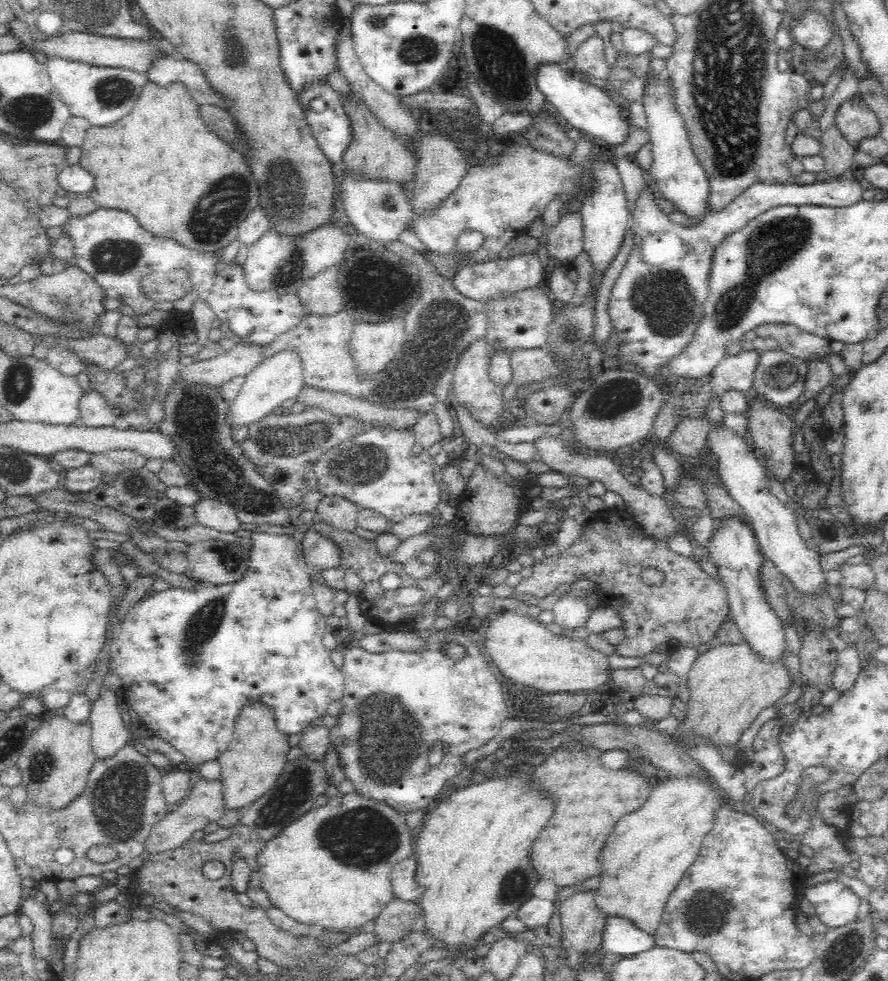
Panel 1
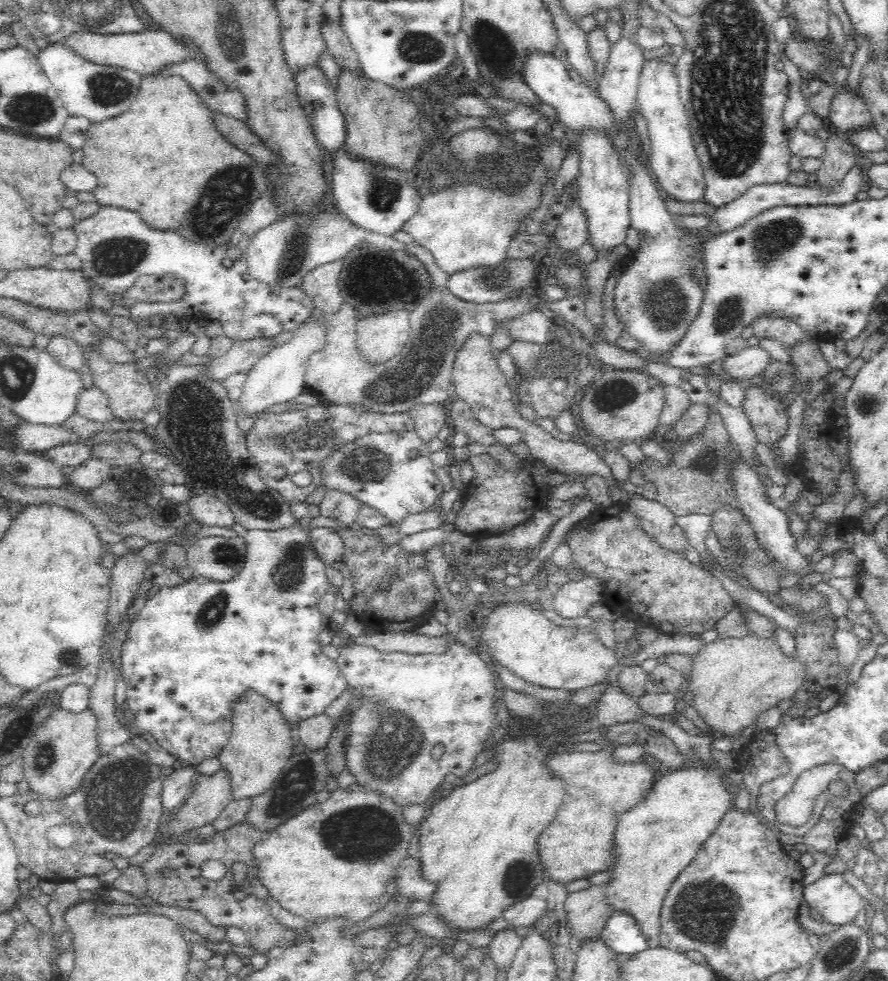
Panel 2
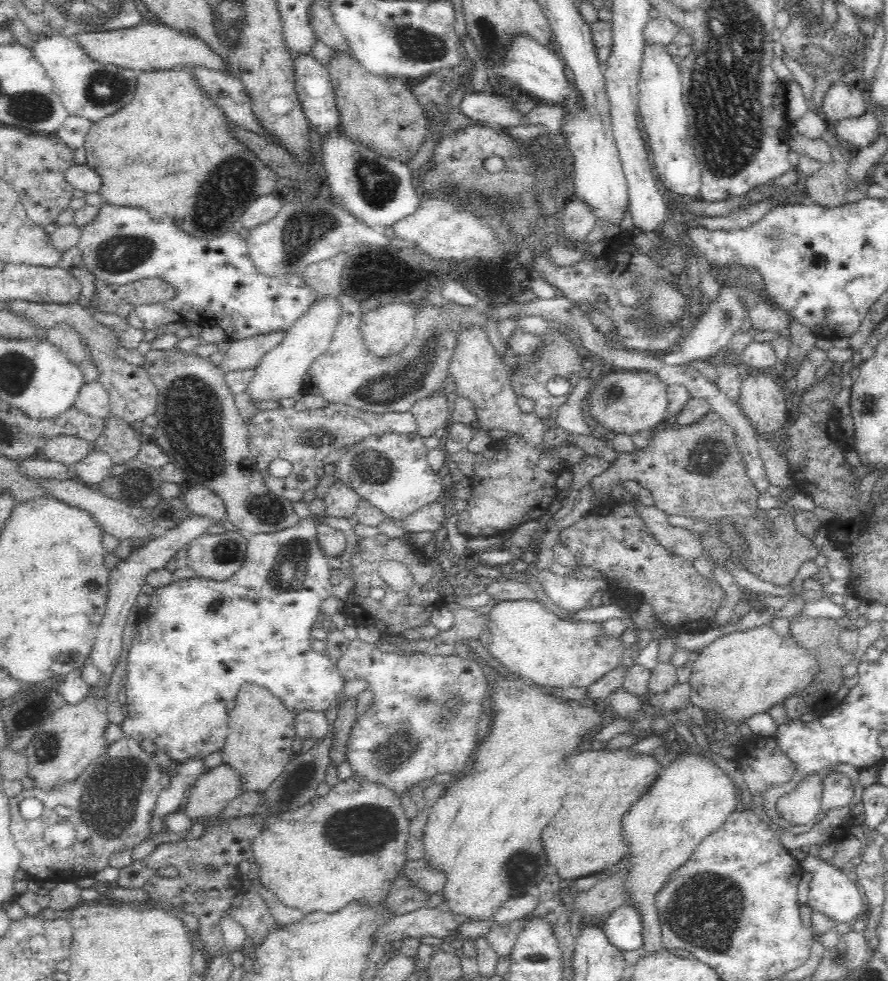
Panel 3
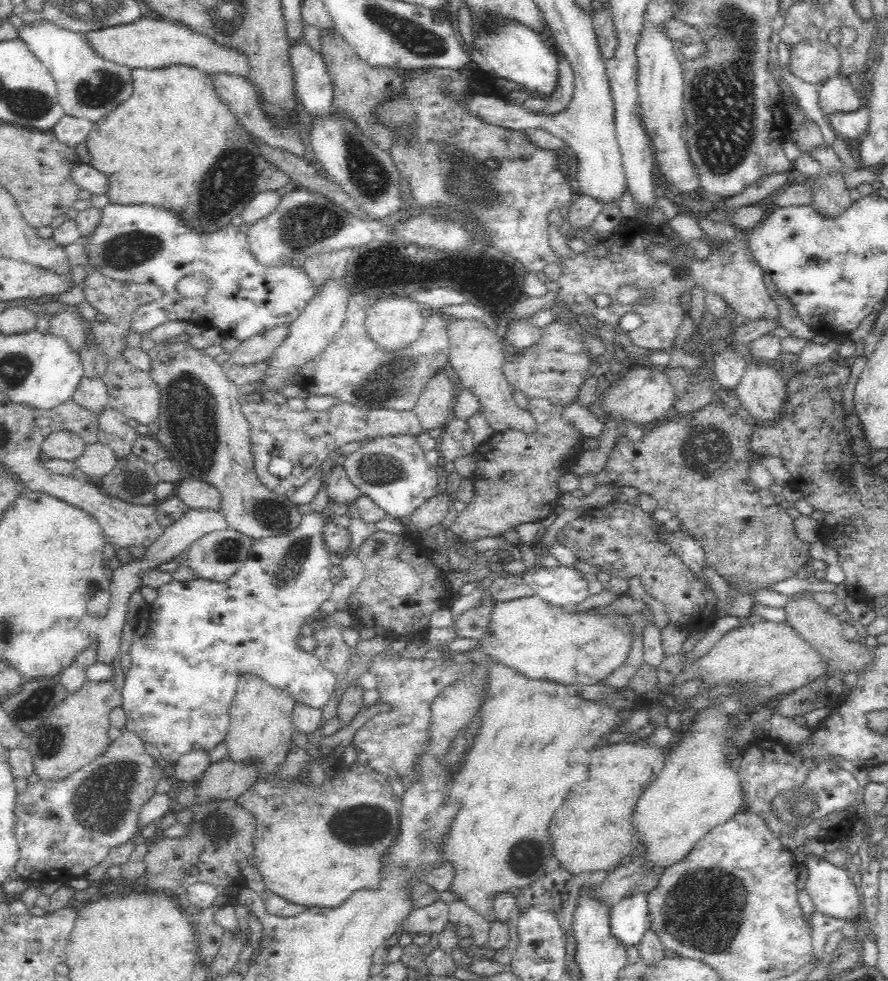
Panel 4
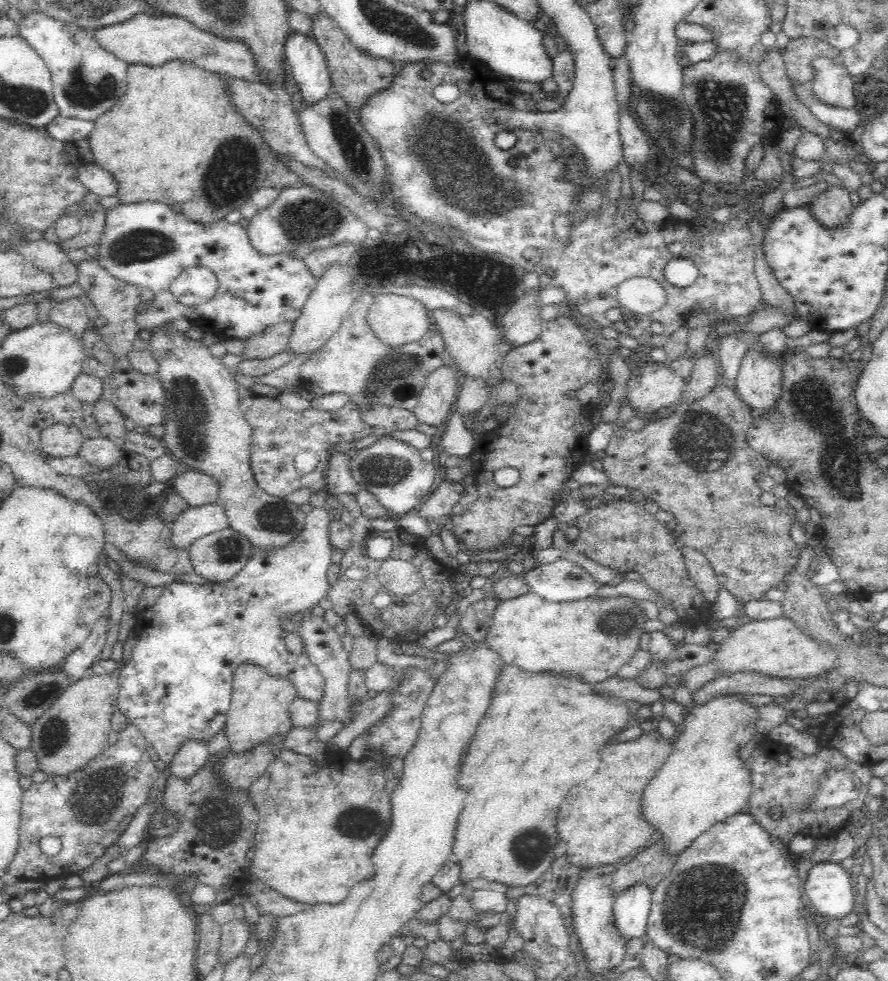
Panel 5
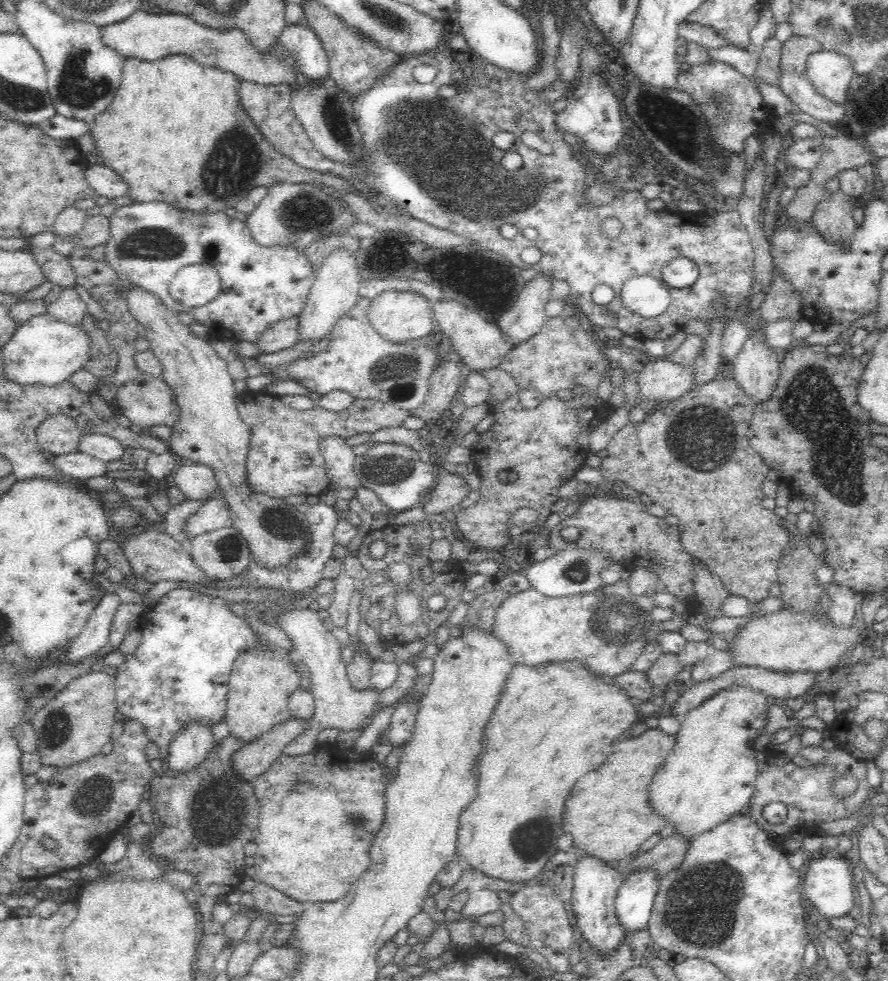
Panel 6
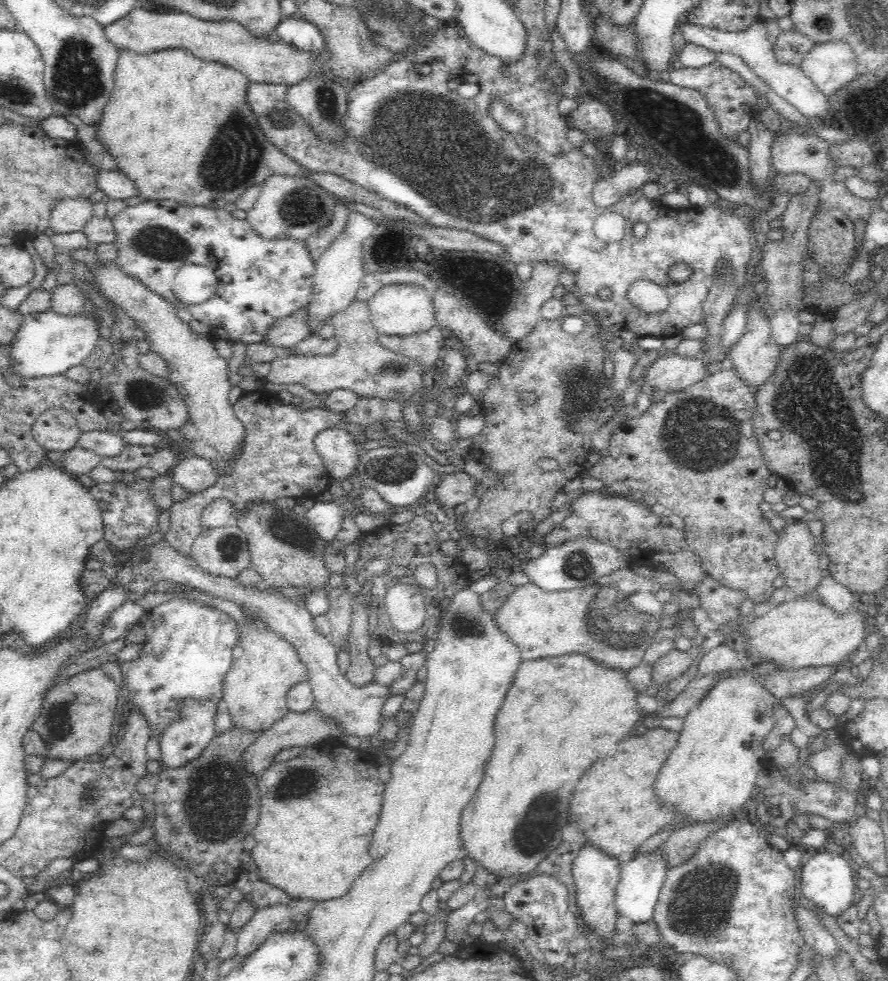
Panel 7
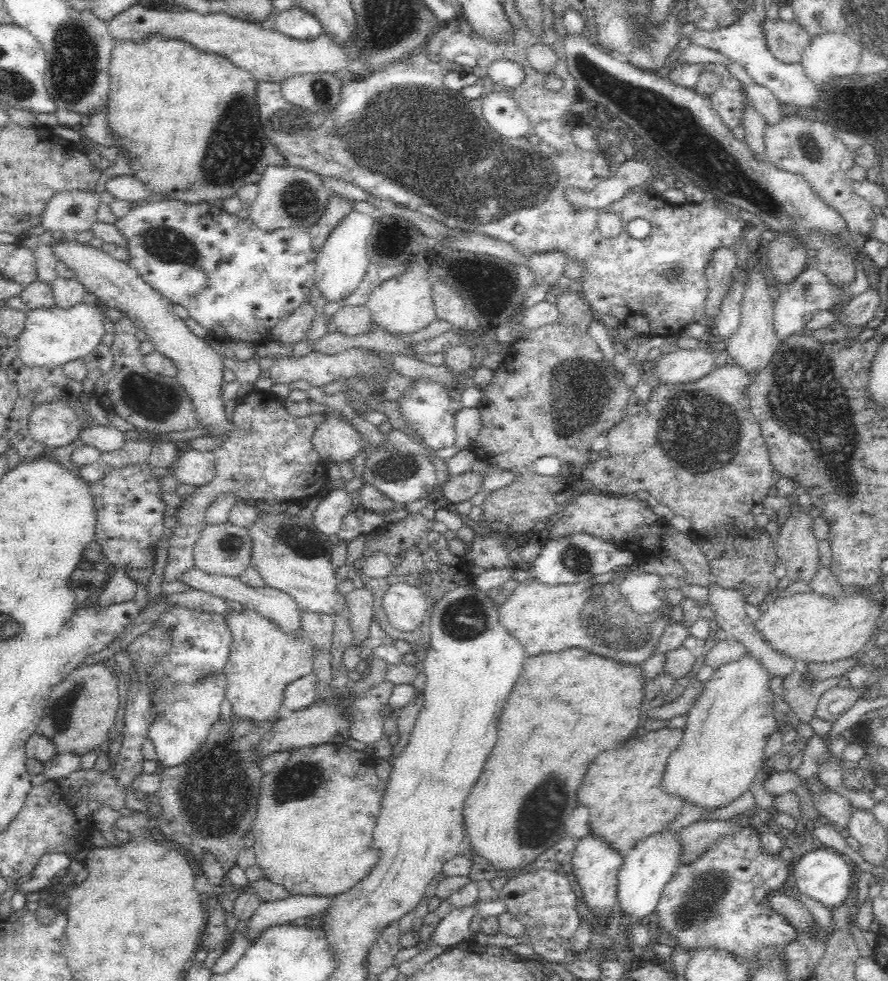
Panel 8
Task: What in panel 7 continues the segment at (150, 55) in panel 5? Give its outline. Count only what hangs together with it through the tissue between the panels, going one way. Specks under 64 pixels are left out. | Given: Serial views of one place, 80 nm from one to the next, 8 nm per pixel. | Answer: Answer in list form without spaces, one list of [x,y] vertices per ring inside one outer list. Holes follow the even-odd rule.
[[[134,8],[124,18],[103,28],[105,37],[119,51],[129,50],[140,56],[150,56],[162,50],[184,50],[204,62],[217,62],[242,73],[250,82],[294,86],[310,72],[316,72],[311,56],[285,42],[255,38],[241,24],[206,22],[186,12],[158,13]]]

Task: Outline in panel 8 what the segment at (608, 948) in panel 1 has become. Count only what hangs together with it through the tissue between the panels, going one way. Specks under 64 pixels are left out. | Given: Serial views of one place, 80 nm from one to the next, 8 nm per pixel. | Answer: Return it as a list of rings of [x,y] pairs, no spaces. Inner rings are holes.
[[[662,830],[636,844],[623,858],[617,882],[618,904],[621,912],[634,918],[636,924],[646,922],[654,916],[669,876],[680,865],[677,861],[678,853],[677,832]]]

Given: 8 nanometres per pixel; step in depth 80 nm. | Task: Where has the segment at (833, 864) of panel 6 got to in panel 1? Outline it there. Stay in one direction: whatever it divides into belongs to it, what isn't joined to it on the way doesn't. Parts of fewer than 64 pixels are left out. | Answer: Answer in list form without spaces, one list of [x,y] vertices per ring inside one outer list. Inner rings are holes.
[[[837,879],[807,887],[805,898],[813,904],[816,916],[828,931],[841,928],[858,918],[858,895]]]

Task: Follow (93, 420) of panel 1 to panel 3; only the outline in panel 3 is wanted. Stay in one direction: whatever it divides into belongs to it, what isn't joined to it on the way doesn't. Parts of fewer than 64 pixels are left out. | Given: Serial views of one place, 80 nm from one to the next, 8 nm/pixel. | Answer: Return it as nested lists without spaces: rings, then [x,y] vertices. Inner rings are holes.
[[[97,381],[83,383],[73,407],[94,418],[106,420],[112,415],[109,411],[109,396]]]

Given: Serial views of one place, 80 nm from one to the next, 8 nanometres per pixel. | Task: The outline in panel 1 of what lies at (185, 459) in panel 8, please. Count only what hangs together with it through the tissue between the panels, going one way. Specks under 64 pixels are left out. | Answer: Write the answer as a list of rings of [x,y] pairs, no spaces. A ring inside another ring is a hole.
[[[203,497],[194,506],[197,522],[202,526],[230,533],[242,530],[242,521],[238,519],[236,509],[217,500]]]

